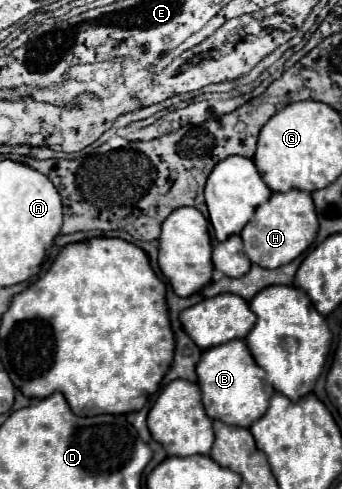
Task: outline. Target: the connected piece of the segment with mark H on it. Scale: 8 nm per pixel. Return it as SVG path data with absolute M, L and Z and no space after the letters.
M293 189L287 193L273 193L267 203L257 207L253 219L243 227L241 237L245 255L251 259L251 263L267 269L277 269L309 249L317 237L317 231L319 221L311 195L307 191Z

